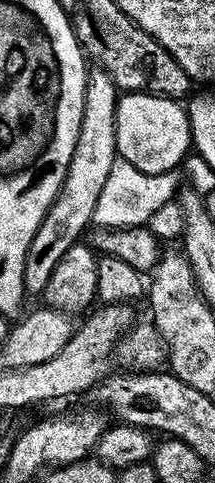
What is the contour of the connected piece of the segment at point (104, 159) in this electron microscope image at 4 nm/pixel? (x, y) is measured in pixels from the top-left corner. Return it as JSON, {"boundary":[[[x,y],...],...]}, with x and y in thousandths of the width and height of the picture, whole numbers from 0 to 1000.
{"boundary":[[[447,147],[414,157],[381,280],[363,288],[312,379],[130,522],[112,596],[135,609],[200,611],[233,594],[233,582],[251,578],[251,561],[270,561],[270,545],[288,545],[288,534],[349,518],[372,489],[433,472],[456,416],[474,412],[474,395],[493,389],[493,375],[512,371],[512,354],[530,354],[549,331],[540,240],[563,199],[563,186],[544,184],[530,164],[502,151]]]}

